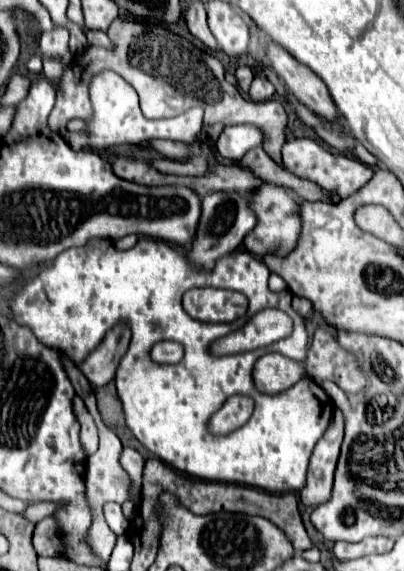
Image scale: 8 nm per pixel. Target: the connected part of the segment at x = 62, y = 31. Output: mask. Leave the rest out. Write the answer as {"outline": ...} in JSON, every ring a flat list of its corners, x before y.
{"outline":[[54,25,52,31,44,31,40,37,40,51,50,57,60,57,64,65,72,61,72,53,68,49,68,29,62,25]]}

